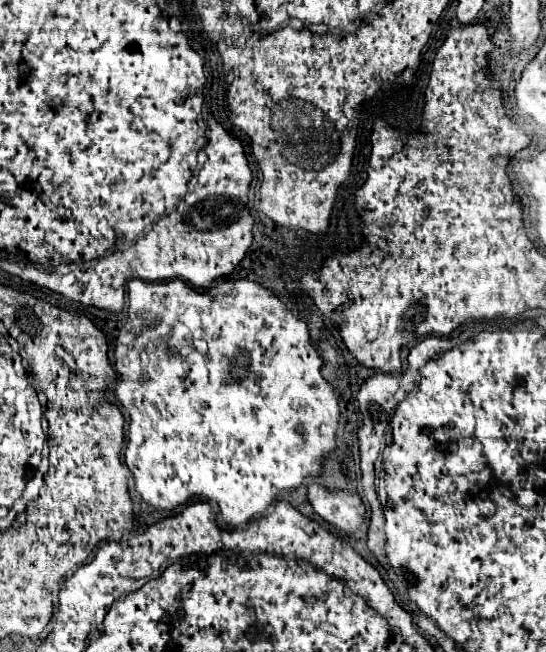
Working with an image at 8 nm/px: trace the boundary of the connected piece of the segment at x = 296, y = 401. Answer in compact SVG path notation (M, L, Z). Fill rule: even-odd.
M141 279L129 281L129 319L123 325L117 347L115 347L115 369L119 383L115 387L115 397L121 407L129 413L129 441L125 449L125 461L135 475L135 489L141 493L143 501L159 509L175 509L183 503L207 501L221 509L223 523L231 527L245 525L251 517L267 511L267 507L285 489L295 489L307 477L317 477L321 473L321 457L335 451L335 431L339 421L339 403L333 387L321 377L323 359L313 349L309 341L309 331L303 321L291 315L291 311L277 299L277 295L255 281L219 281L217 295L199 293L191 289L185 281L173 279L165 283L149 283Z

